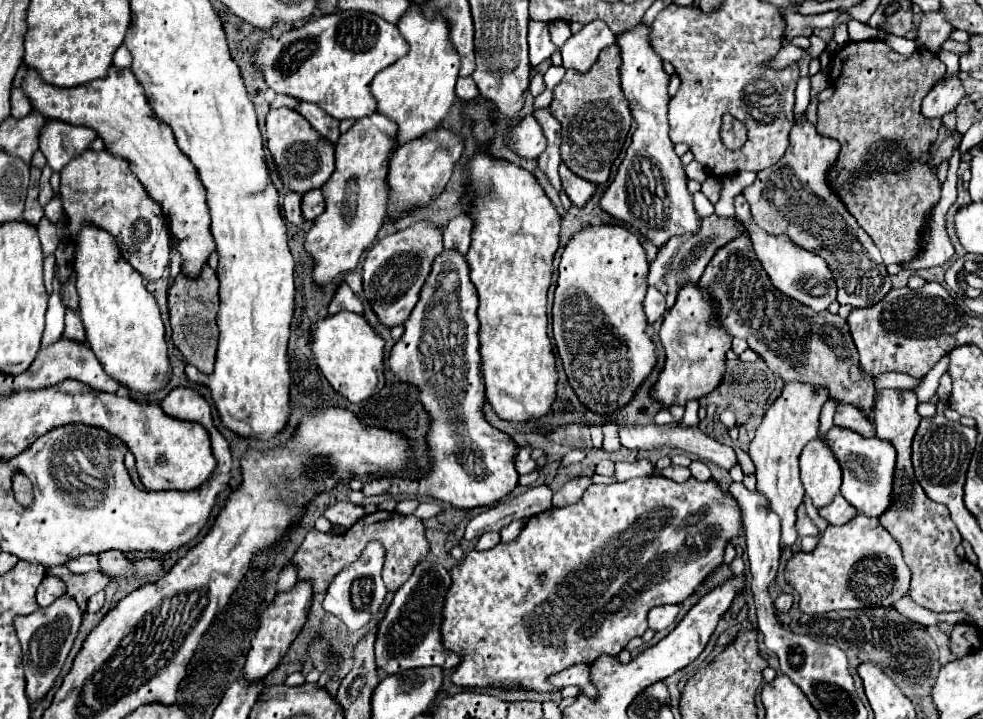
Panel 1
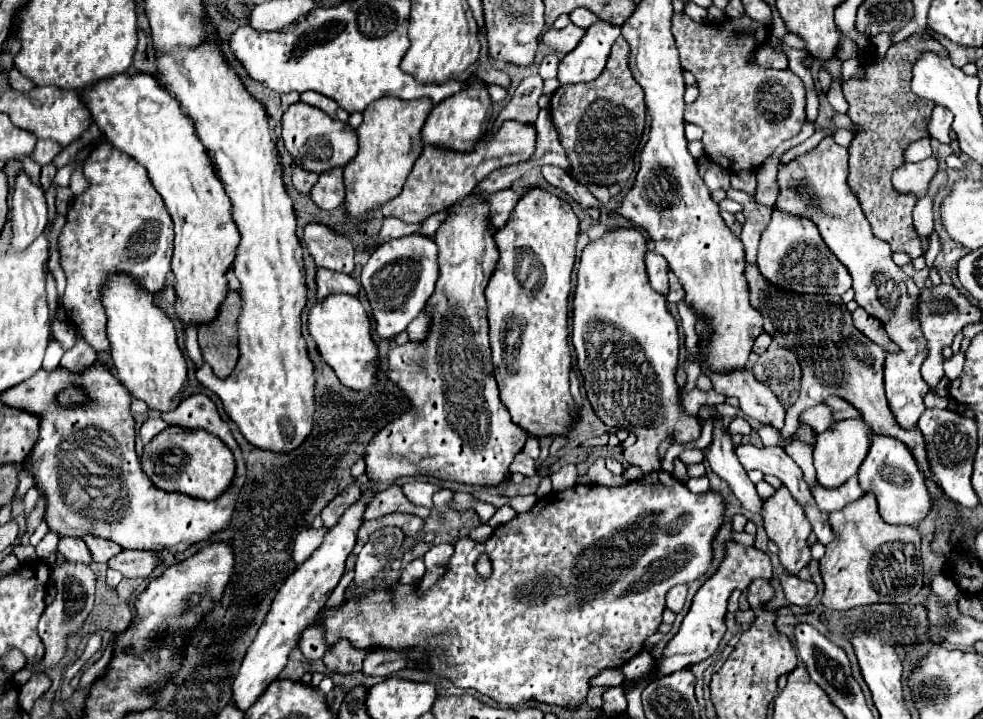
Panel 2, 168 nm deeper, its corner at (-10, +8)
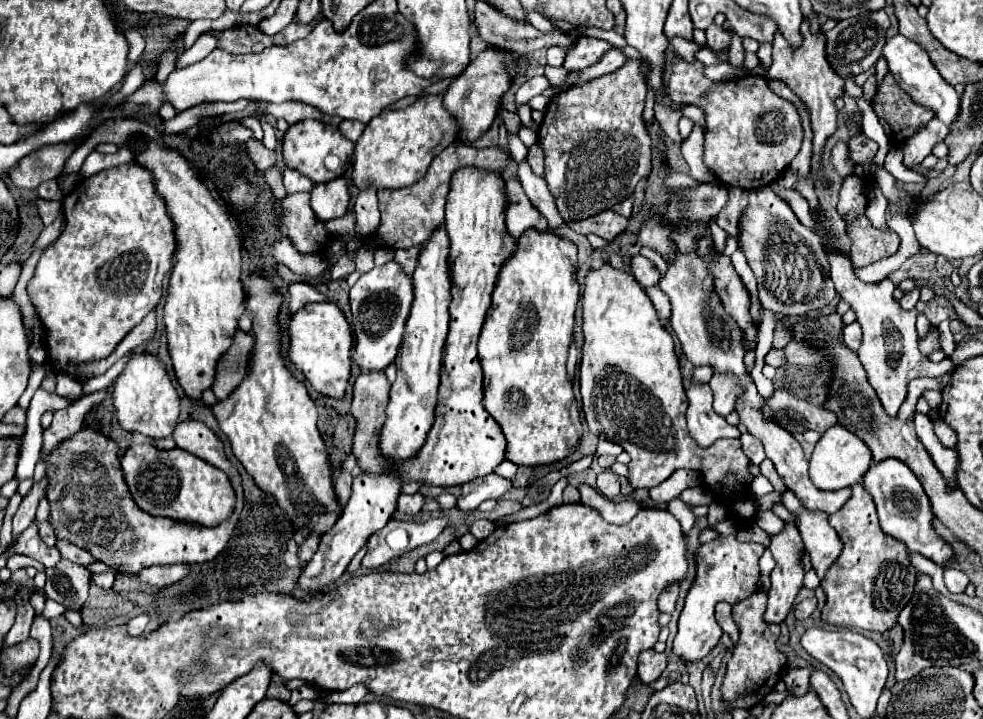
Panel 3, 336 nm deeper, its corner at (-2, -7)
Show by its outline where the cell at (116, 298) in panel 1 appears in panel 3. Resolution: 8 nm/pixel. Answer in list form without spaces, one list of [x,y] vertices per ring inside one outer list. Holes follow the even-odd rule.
[[[133,351],[125,369],[113,381],[113,405],[119,425],[127,431],[139,431],[151,439],[169,437],[179,419],[179,395],[159,357],[149,351]]]

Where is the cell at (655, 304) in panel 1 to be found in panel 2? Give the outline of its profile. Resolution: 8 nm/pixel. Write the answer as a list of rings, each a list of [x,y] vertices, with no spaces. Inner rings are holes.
[[[647,250],[645,266],[647,266],[647,274],[649,274],[649,282],[651,282],[653,290],[657,290],[659,294],[665,294],[669,290],[669,284],[667,284],[667,272],[669,272],[667,260],[663,256],[655,254],[653,250]]]

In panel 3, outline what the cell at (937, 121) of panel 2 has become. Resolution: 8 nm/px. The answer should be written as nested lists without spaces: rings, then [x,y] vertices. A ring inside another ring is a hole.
[[[931,119],[927,123],[927,127],[923,127],[917,135],[913,135],[905,141],[905,145],[903,145],[905,165],[917,167],[931,153],[931,149],[947,137],[947,133],[949,133],[949,129],[939,119]]]

